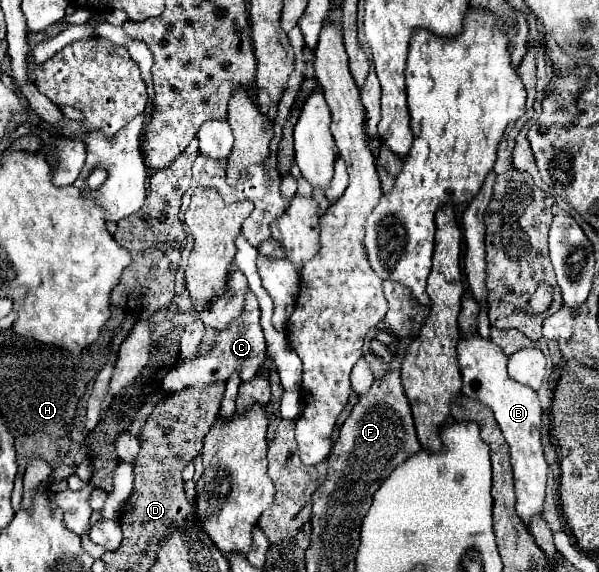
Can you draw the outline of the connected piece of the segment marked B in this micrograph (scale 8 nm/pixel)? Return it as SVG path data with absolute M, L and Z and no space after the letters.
M462 337L458 343L458 361L462 373L462 395L482 401L482 405L490 407L504 437L510 445L512 469L514 469L514 487L516 487L516 513L522 523L528 527L534 517L538 517L544 509L546 497L546 475L548 463L544 459L542 443L540 443L540 427L542 427L542 407L534 389L518 385L506 373L508 357L502 349L478 337Z

